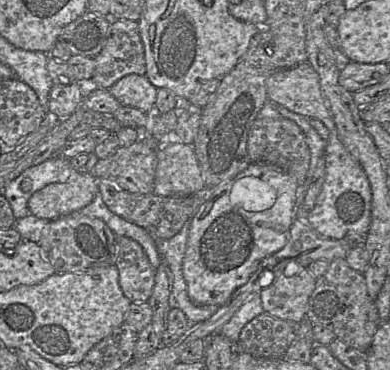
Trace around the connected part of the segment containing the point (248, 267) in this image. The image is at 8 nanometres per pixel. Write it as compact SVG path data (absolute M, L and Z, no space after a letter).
M251 162L234 178L212 188L210 199L197 209L190 220L184 254L184 277L189 298L195 304L222 306L227 303L235 290L247 283L264 258L286 245L295 220L298 186L296 180L280 168Z

